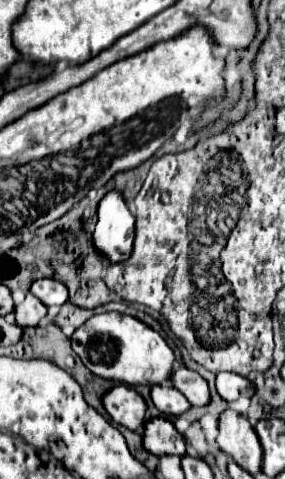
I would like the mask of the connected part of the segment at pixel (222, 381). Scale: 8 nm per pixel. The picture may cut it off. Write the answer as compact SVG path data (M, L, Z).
M219 372L217 374L217 392L223 400L233 402L239 396L251 398L255 394L255 386L245 376L239 376L239 374L233 374L233 372Z

